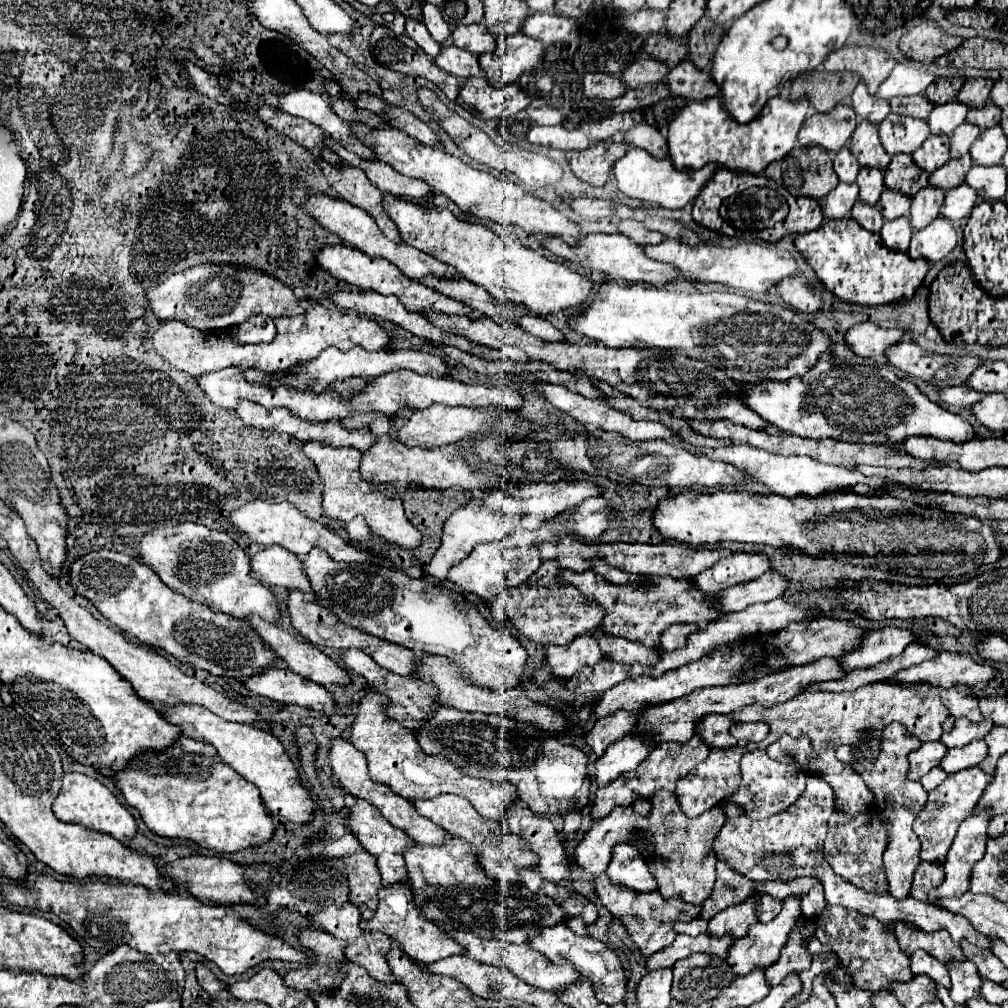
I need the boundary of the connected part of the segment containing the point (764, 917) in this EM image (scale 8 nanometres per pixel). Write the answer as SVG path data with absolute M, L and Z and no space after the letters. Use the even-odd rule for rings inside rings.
M758 895L756 897L758 921L762 921L762 923L772 921L782 911L782 905L784 905L784 899L776 899L772 895Z

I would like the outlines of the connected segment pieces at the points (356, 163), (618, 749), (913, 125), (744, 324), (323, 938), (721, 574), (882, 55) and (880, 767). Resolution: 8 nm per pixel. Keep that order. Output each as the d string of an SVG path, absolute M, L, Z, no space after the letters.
M326 137L326 145L338 153L340 159L344 159L346 163L350 163L352 167L358 167L358 169L364 169L364 173L368 175L368 179L372 183L378 185L378 189L384 193L390 193L390 195L396 195L396 197L406 197L406 199L426 199L428 195L432 195L432 187L428 187L426 181L420 181L420 179L412 179L412 177L406 177L402 173L398 173L396 169L388 167L388 163L382 163L382 161L366 161L366 159L360 159L356 153L348 151L346 147L342 147L336 139L332 137Z
M622 737L614 741L612 745L608 745L606 753L594 763L596 785L610 785L624 771L634 771L652 749L654 745L640 745L640 741L632 741L632 737Z
M898 117L892 127L886 127L886 119L880 123L880 141L890 155L896 153L914 153L928 137L930 129L924 119L914 117Z
M606 281L600 291L596 293L592 305L588 311L576 315L570 321L570 327L578 333L600 341L608 347L636 347L636 349L664 349L664 351L676 351L680 355L708 361L716 369L726 371L728 377L740 381L740 383L760 383L760 381L788 381L794 375L808 373L822 353L830 351L832 341L826 331L818 329L814 323L802 319L792 309L782 309L780 305L754 301L750 297L742 297L736 293L701 293L693 294L672 293L666 289L656 287L622 287L618 283Z
M310 927L298 929L298 939L306 951L310 951L310 967L290 969L282 975L284 985L298 991L326 991L340 983L344 973L338 971L338 963L344 961L344 943L330 933L320 933Z
M734 553L728 559L718 561L708 571L700 573L700 577L694 577L692 581L700 591L712 591L720 593L728 587L742 585L746 581L752 581L766 571L772 571L772 559L764 553Z
M850 45L838 51L832 51L824 61L826 71L854 71L868 85L870 93L876 93L880 83L888 77L896 59L888 55L884 49L876 49L870 45Z
M896 722L888 725L881 735L882 749L878 758L874 761L868 761L863 756L859 749L852 747L854 758L850 762L855 771L864 779L866 787L874 793L876 801L874 801L874 811L882 817L884 821L884 827L888 831L888 847L884 851L884 871L886 871L886 877L888 877L888 885L890 885L890 895L894 895L896 899L904 899L908 897L910 893L910 887L912 887L912 875L914 875L914 869L916 865L920 863L920 841L918 841L918 835L912 831L912 823L914 819L924 811L924 805L926 805L926 789L916 783L916 781L910 781L908 779L908 755L916 749L920 749L920 741L908 733L908 729L904 729L902 724Z

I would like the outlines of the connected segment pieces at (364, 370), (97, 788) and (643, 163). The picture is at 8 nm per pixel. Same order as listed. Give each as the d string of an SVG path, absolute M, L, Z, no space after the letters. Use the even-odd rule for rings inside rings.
M356 345L350 351L340 351L336 347L328 347L326 351L322 351L316 359L292 365L290 369L284 371L274 371L274 373L266 373L260 369L246 369L246 379L250 383L258 383L258 385L268 385L270 389L278 389L278 387L286 387L292 391L302 391L308 393L312 389L312 393L322 393L330 383L334 381L342 381L346 377L380 377L384 373L390 371L414 371L418 375L430 375L430 377L450 377L450 369L448 365L430 353L424 351L388 351L388 349L380 349L380 351L366 351L364 347Z
M64 773L60 793L52 803L52 811L64 823L80 823L88 829L112 835L124 845L128 845L136 833L136 821L130 815L130 811L118 801L118 797L108 787L104 787L100 781L84 773Z
M632 147L620 161L616 161L614 175L616 175L618 189L624 195L646 201L646 203L662 205L668 209L682 209L688 201L692 201L700 193L700 189L706 185L706 181L714 175L716 169L718 169L716 163L708 163L696 171L678 171L668 157L656 159L648 151L640 147Z

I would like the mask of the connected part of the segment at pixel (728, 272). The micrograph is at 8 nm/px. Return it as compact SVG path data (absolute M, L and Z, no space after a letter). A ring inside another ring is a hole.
M664 239L658 245L646 245L644 253L650 259L678 267L680 273L684 273L686 279L690 279L690 281L724 283L724 285L730 285L742 293L750 293L750 291L762 293L762 291L770 289L772 285L778 285L782 279L798 273L796 259L788 251L778 249L774 245L764 247L758 243L740 243L740 245L734 245L730 249L720 249L714 245L692 247L692 245L674 241L674 239Z

